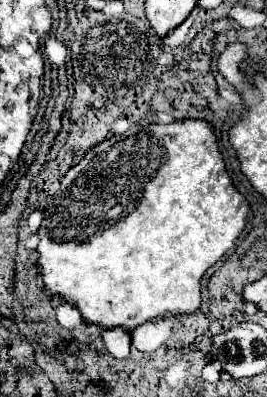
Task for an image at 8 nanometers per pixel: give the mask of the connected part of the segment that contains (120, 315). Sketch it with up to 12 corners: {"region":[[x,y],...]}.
{"region":[[208,120],[60,178],[42,280],[128,330],[200,308],[246,228]]}

